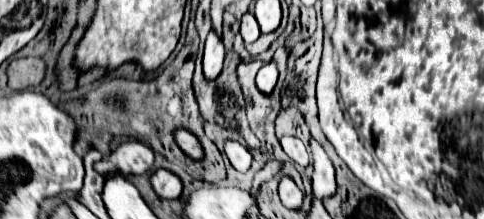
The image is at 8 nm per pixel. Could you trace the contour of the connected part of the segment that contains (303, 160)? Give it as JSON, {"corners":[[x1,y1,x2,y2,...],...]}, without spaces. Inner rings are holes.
{"corners":[[283,137,281,139,281,147,285,149,285,153,299,165,303,167,309,167,311,165,311,153,309,153,309,147,297,139,297,137]]}

